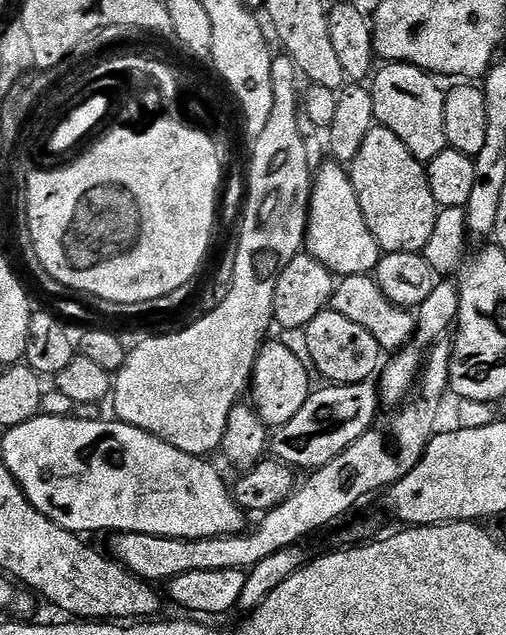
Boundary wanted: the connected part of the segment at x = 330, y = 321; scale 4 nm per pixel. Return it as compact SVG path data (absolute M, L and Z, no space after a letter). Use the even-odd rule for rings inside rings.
M325 309L314 317L304 328L306 341L303 350L308 350L307 358L312 358L311 366L325 375L327 382L332 385L347 385L371 380L372 374L379 372L382 367L382 352L378 341L362 325L354 325L354 321L342 317L342 313Z

